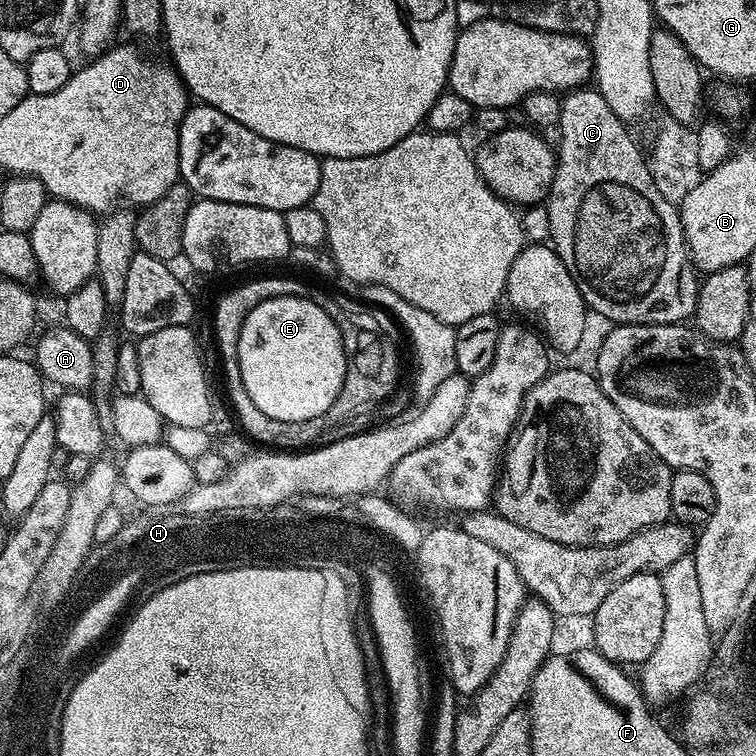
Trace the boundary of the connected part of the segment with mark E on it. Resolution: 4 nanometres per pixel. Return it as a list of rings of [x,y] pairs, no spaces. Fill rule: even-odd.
[[[279,296],[254,306],[254,310],[250,310],[250,314],[246,314],[246,322],[242,322],[242,330],[238,338],[238,362],[242,370],[242,382],[246,386],[246,394],[250,394],[250,402],[254,402],[254,406],[258,406],[258,410],[262,410],[262,414],[266,414],[270,418],[278,418],[278,422],[301,424],[310,418],[318,418],[318,414],[330,410],[334,398],[338,398],[338,394],[342,390],[348,357],[344,355],[344,341],[340,339],[338,326],[334,322],[334,318],[328,313],[327,308],[318,306],[305,296]]]

